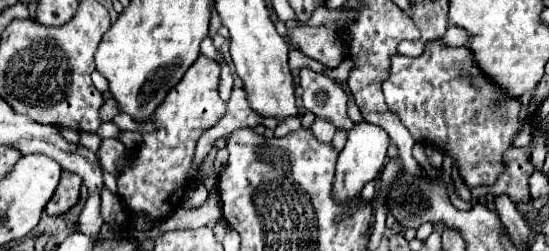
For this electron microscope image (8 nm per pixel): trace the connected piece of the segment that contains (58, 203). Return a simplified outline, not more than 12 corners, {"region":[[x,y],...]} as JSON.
{"region":[[63,179],[45,209],[71,209],[79,201],[81,179]]}

